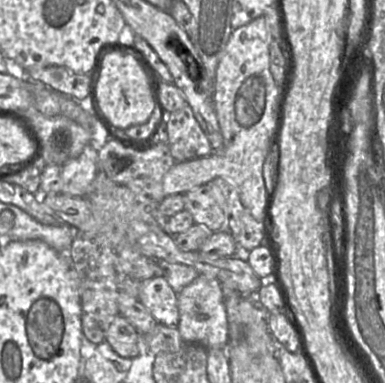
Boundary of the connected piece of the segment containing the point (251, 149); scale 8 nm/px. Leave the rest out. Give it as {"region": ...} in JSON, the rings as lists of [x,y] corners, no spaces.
{"region":[[[264,16],[235,29],[219,61],[213,93],[223,148],[205,157],[175,162],[149,197],[160,202],[169,195],[184,195],[221,177],[237,187],[242,204],[257,220],[266,220],[272,185],[270,182],[266,187],[262,170],[269,148],[277,137],[278,102],[282,90],[278,74],[284,71],[281,30],[268,28]]]}

